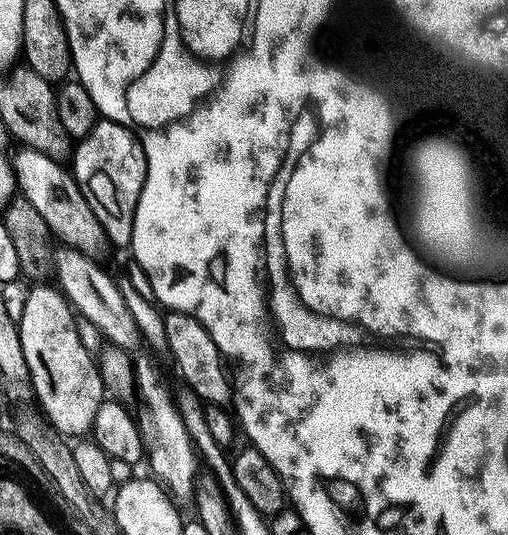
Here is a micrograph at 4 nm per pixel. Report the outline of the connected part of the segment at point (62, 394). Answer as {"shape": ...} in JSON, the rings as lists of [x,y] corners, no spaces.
{"shape":[[[47,282],[36,283],[39,284],[36,288],[28,287],[25,298],[25,314],[21,314],[21,318],[17,321],[21,334],[21,350],[25,350],[25,362],[29,366],[31,375],[30,385],[33,389],[34,399],[45,420],[48,420],[63,436],[83,438],[90,433],[93,418],[97,418],[97,406],[101,406],[101,402],[105,398],[102,374],[99,372],[96,357],[85,350],[81,344],[81,337],[75,325],[76,313],[68,304],[66,296],[58,287],[50,288],[49,285],[43,283]]]}

